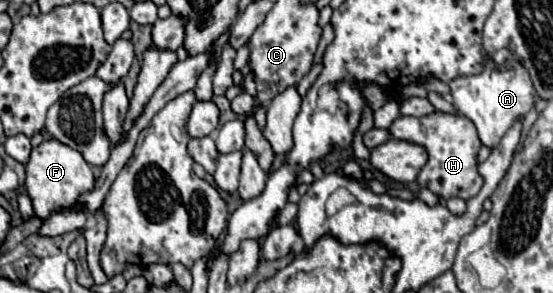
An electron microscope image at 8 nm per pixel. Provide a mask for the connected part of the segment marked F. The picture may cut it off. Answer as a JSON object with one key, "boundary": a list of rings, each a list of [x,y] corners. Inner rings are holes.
{"boundary":[[[53,138],[43,140],[37,148],[31,150],[31,158],[29,158],[25,170],[27,170],[25,190],[27,190],[29,198],[33,200],[35,214],[43,220],[49,218],[57,210],[67,210],[67,208],[83,210],[85,206],[77,198],[81,194],[93,190],[93,186],[95,186],[95,176],[91,172],[91,166],[85,162],[85,158],[77,150],[73,150]]]}

